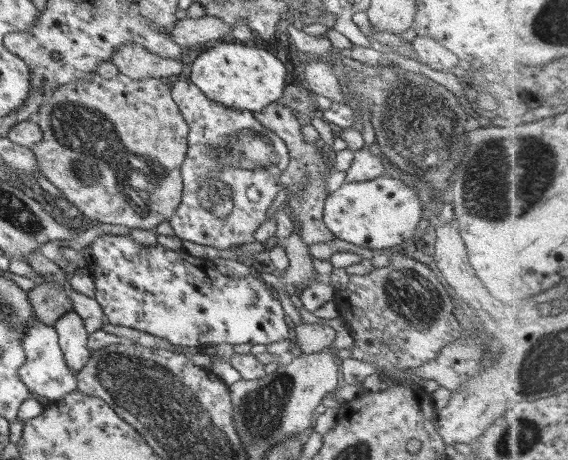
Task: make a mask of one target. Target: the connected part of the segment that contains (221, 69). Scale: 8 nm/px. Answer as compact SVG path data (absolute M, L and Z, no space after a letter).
M213 42L201 49L189 67L189 81L211 101L225 107L250 112L281 101L285 84L285 67L272 51L246 46L243 43Z

